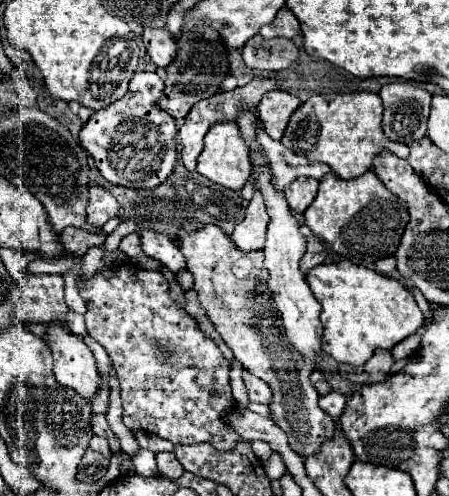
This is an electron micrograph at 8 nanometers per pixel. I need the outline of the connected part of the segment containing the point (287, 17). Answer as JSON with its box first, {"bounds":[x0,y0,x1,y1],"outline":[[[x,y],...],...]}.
{"bounds":[261,7,301,39],"outline":[[[281,7],[281,11],[275,15],[273,23],[261,27],[261,37],[271,39],[271,37],[285,37],[285,39],[293,39],[297,35],[301,35],[299,31],[299,21],[295,15],[291,15],[291,11],[287,7]]]}

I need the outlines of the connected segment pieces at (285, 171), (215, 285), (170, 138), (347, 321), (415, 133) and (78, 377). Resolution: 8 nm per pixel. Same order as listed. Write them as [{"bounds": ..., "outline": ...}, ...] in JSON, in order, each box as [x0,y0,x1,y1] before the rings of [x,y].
[{"bounds":[257,127,331,191],"outline":[[[263,127],[257,135],[257,143],[261,145],[261,149],[265,149],[265,155],[271,163],[271,171],[273,171],[273,181],[277,183],[277,187],[281,187],[281,191],[285,189],[285,185],[289,185],[299,175],[321,179],[325,173],[331,173],[329,165],[319,163],[319,161],[309,161],[301,155],[295,155],[283,143],[273,141],[265,133]]]},{"bounds":[179,225,335,457],"outline":[[[207,225],[201,231],[185,235],[179,243],[179,249],[187,259],[187,269],[195,277],[193,289],[197,291],[197,297],[199,297],[201,305],[205,307],[205,311],[207,311],[211,323],[215,325],[217,333],[221,335],[221,339],[227,343],[227,347],[233,351],[233,357],[237,361],[241,361],[241,365],[247,371],[251,371],[255,377],[259,377],[261,381],[265,381],[271,387],[273,403],[269,403],[269,411],[271,411],[273,421],[287,433],[291,449],[295,453],[299,453],[301,457],[317,455],[321,443],[325,443],[325,439],[333,437],[335,423],[317,405],[319,393],[309,379],[309,375],[315,371],[315,363],[305,359],[299,351],[295,351],[291,347],[291,343],[287,341],[285,329],[281,327],[279,311],[275,309],[275,303],[273,303],[269,289],[267,289],[267,275],[269,273],[263,269],[263,253],[261,251],[243,253],[243,251],[235,249],[233,241],[223,231],[219,231],[219,227],[215,227],[215,225]]]},{"bounds":[79,73,177,189],"outline":[[[135,73],[125,97],[121,97],[113,105],[107,105],[101,111],[95,111],[87,121],[87,125],[79,131],[81,145],[93,155],[97,169],[109,183],[121,187],[155,189],[161,183],[165,183],[165,179],[171,175],[177,161],[177,141],[175,141],[177,125],[169,113],[157,107],[157,99],[161,95],[163,95],[163,81],[159,79],[157,73]]]},{"bounds":[307,261,425,365],"outline":[[[351,261],[319,265],[313,271],[307,271],[307,283],[309,283],[311,291],[315,293],[315,299],[319,299],[319,303],[323,305],[321,349],[323,349],[323,353],[331,355],[339,363],[363,365],[373,357],[375,349],[393,349],[399,341],[413,335],[425,323],[425,317],[423,317],[421,309],[417,307],[413,293],[401,281],[383,277],[373,269],[355,265]]]},{"bounds":[379,83,431,145],"outline":[[[389,83],[379,91],[383,99],[383,129],[389,141],[409,145],[425,137],[431,93],[411,83]]]},{"bounds":[47,325,101,403],"outline":[[[59,325],[49,327],[47,345],[55,359],[53,373],[57,383],[75,389],[87,403],[93,403],[101,381],[93,353],[77,335],[67,333]]]}]

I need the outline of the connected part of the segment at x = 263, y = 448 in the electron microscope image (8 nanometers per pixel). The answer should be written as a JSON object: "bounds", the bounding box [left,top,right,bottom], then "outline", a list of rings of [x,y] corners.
{"bounds":[251,441,273,461],"outline":[[[251,441],[251,447],[253,447],[255,455],[257,455],[261,461],[267,461],[267,459],[271,457],[271,453],[273,453],[273,449],[271,449],[271,445],[269,445],[267,441]]]}

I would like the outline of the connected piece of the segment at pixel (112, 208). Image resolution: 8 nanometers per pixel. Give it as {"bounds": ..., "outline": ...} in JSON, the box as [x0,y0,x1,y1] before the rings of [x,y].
{"bounds":[87,181,119,229],"outline":[[[91,181],[89,203],[87,203],[87,223],[101,229],[109,219],[117,217],[117,213],[119,213],[119,203],[115,201],[115,197]]]}

